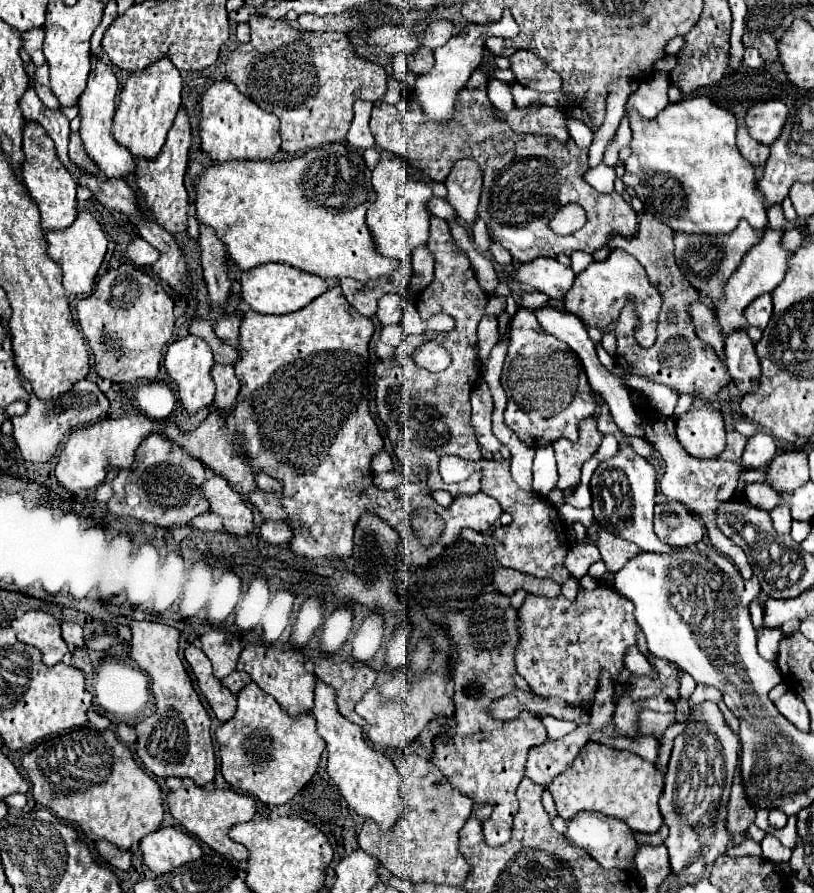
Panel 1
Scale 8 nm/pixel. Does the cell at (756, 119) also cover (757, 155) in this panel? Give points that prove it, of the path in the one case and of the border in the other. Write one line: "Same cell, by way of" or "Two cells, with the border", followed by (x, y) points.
Two cells, with the border (743, 124), (748, 126), (750, 135), (757, 142), (762, 142), (764, 145), (770, 145)

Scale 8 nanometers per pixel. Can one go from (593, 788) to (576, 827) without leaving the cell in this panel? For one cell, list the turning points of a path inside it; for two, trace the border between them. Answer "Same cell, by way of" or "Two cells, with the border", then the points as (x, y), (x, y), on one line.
Two cells, with the border (558, 815), (561, 818), (571, 819), (580, 811), (595, 811), (596, 813), (603, 813), (607, 816), (624, 820), (625, 824), (632, 831)

